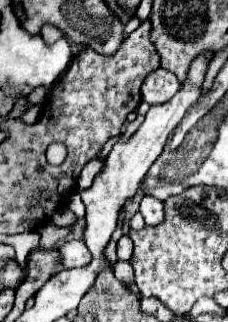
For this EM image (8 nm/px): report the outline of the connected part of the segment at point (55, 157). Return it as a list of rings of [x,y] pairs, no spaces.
[[[52,143],[46,152],[47,161],[52,165],[60,165],[65,160],[67,150],[62,143]]]

